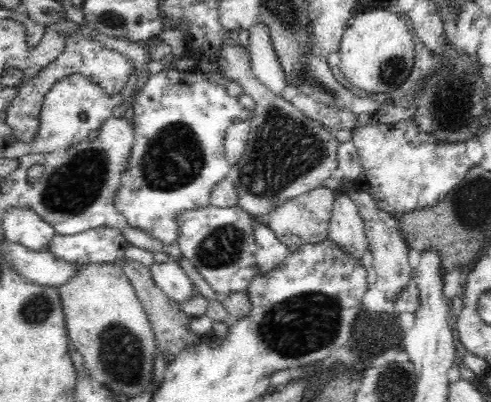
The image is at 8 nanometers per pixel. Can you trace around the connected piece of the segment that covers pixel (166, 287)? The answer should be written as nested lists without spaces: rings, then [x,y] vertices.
[[[176,261],[154,262],[149,266],[149,269],[152,272],[154,283],[162,290],[162,293],[178,304],[198,296],[190,278]]]

